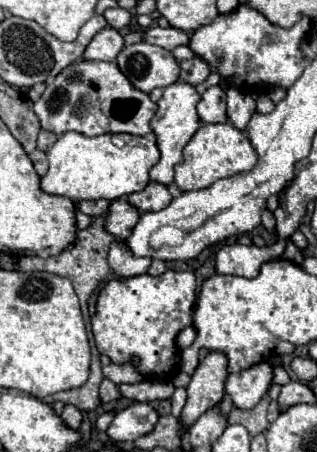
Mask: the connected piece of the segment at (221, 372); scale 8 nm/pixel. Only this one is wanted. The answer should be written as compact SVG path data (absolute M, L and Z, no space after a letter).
M210 352L188 384L188 402L182 410L182 424L190 426L204 414L208 408L218 404L224 396L224 384L228 378L228 360L224 360L224 352Z

